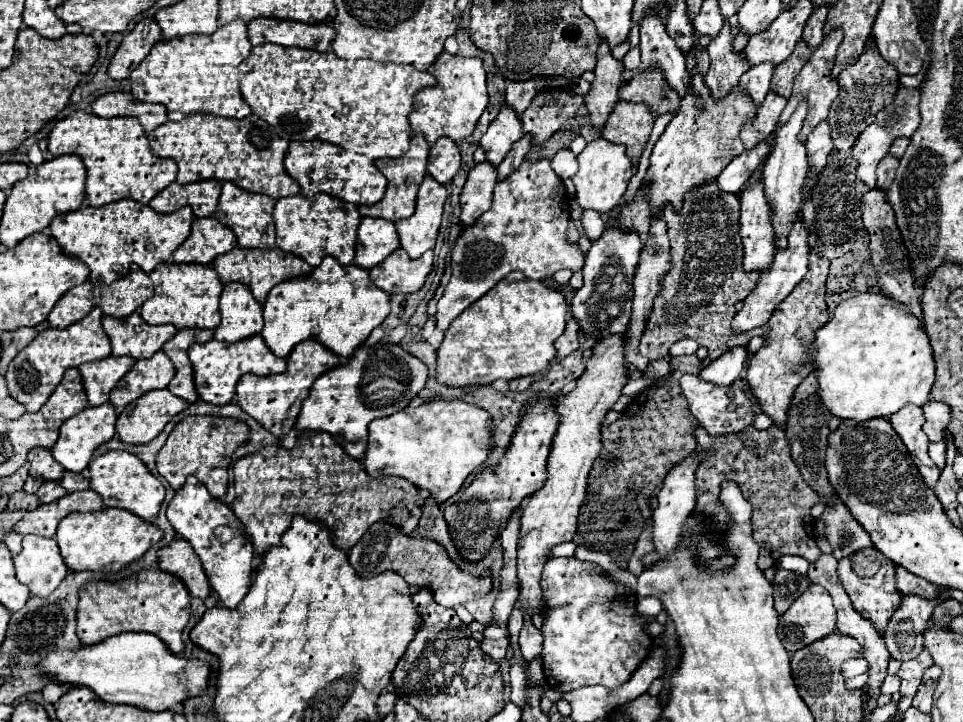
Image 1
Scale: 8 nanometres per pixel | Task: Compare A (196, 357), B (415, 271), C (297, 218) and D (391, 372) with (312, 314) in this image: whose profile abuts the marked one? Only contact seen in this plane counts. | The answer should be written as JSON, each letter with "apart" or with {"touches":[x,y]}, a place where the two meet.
{"A":{"touches":[270,349]},"B":{"touches":[377,285]},"C":{"touches":[335,259]},"D":{"touches":[354,353]}}

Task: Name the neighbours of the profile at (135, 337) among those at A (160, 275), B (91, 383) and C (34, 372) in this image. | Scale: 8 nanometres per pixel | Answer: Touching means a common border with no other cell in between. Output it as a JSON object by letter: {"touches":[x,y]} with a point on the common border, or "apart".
{"A":{"touches":[157,324]},"B":{"touches":[123,356]},"C":{"touches":[106,334]}}

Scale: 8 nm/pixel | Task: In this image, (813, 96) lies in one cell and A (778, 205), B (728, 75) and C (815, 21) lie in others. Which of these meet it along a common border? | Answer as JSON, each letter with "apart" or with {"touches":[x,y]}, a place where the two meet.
{"A":{"touches":[803,119]},"B":"apart","C":{"touches":[819,44]}}

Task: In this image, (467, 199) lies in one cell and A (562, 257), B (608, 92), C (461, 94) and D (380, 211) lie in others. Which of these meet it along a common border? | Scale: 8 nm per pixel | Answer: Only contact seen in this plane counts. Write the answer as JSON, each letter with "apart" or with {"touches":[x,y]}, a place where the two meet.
{"A":{"touches":[486,211]},"B":"apart","C":"apart","D":"apart"}

